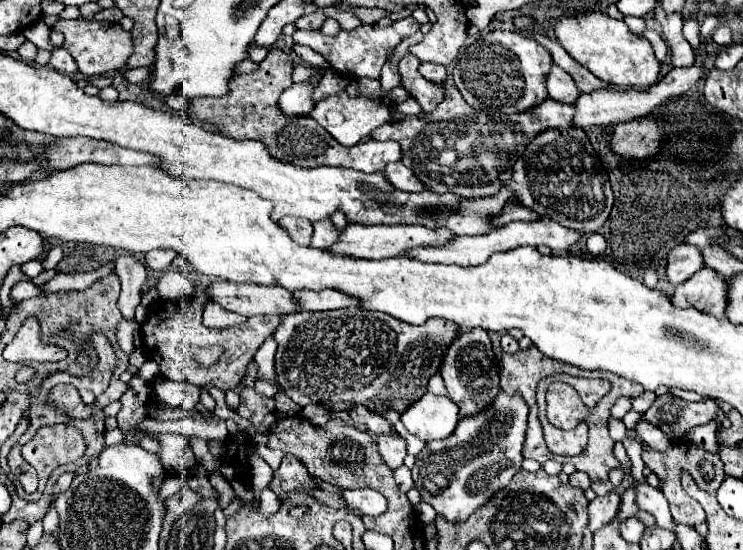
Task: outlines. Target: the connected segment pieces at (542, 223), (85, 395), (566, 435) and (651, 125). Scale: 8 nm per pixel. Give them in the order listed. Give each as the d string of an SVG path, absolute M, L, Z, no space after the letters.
M550 218L544 220L536 220L536 222L510 222L502 228L496 228L488 234L482 236L458 236L454 242L446 244L446 246L432 246L432 248L414 248L410 252L406 252L410 258L416 260L426 260L426 262L442 262L442 264L458 264L458 266L478 266L484 264L492 254L496 252L506 252L506 250L514 250L518 246L550 246L552 250L566 250L570 248L574 242L580 240L580 232L574 232L570 228L560 226L558 222L552 222Z
M92 334L92 346L96 348L96 352L100 352L100 362L96 364L96 368L86 378L76 378L76 376L70 376L68 373L58 372L58 374L52 374L50 378L42 380L40 388L36 388L36 392L48 392L56 384L64 382L64 384L76 386L80 396L82 396L82 402L92 406L96 402L96 396L100 396L108 388L112 372L118 366L118 358L114 354L112 344L106 340L106 336Z
M550 376L546 380L542 380L538 384L538 410L540 410L540 422L542 422L542 428L544 428L544 438L546 438L546 444L550 448L552 454L560 454L560 456L578 456L584 452L586 444L588 444L588 424L582 422L578 424L578 428L566 432L566 430L560 430L556 426L552 426L546 418L546 398L544 398L544 392L548 390L548 386L552 382L558 382L558 376Z
M637 118L615 126L612 150L626 158L648 158L658 152L660 142L660 124L652 118Z

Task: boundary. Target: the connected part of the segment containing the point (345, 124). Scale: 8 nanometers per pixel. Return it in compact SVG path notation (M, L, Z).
M340 92L340 94L326 96L320 102L316 102L316 106L310 112L310 116L322 128L326 128L334 136L334 140L338 140L342 146L354 146L366 134L370 134L376 126L380 126L382 122L388 122L390 108L386 104L382 104L382 102L376 102L376 100L368 100L368 98L362 98L362 96L350 98L346 92Z

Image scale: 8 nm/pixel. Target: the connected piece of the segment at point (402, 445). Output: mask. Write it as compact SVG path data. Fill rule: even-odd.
M390 430L388 434L378 434L376 444L378 444L380 456L392 470L402 466L402 460L406 456L406 440L396 430Z

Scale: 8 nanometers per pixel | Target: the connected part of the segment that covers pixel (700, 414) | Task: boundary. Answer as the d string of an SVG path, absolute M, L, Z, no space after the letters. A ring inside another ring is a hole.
M662 394L642 416L654 426L658 426L666 436L678 440L690 428L712 422L718 416L718 412L720 408L714 400L686 402L672 394Z

